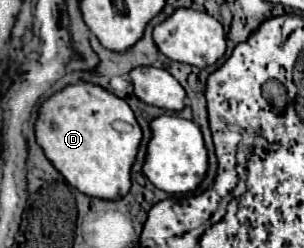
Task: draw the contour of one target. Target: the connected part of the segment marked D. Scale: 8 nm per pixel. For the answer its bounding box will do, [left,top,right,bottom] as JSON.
[35,82,143,200]

